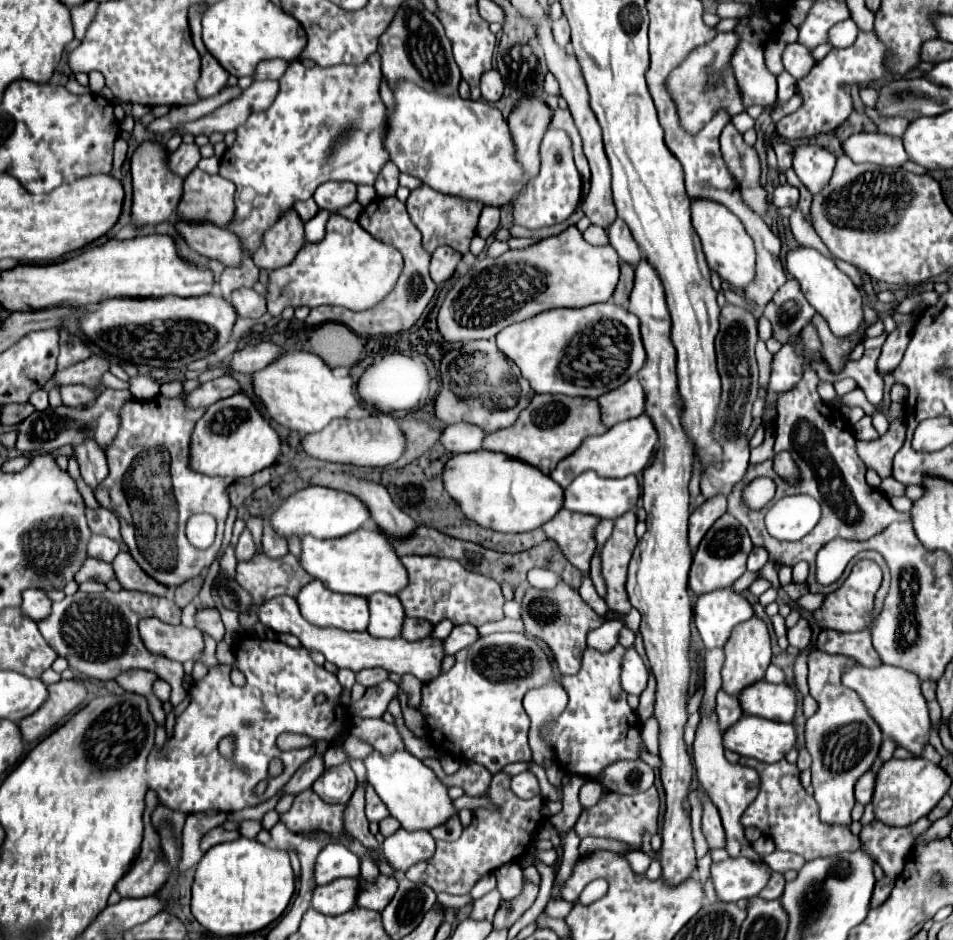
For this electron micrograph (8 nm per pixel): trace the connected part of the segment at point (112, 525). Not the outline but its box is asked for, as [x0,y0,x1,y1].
[85,508,125,550]

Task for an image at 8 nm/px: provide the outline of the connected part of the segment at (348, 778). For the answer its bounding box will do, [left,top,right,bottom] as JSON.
[313,762,357,804]

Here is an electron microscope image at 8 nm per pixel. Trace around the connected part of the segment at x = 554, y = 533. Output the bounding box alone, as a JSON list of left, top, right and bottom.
[543,510,601,580]

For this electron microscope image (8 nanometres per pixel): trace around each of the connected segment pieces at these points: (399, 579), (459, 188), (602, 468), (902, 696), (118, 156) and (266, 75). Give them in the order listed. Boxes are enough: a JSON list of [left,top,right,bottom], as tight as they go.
[[299,528,407,598],[383,80,525,206],[551,414,657,488],[841,666,929,758],[113,137,128,169],[255,59,288,80]]

